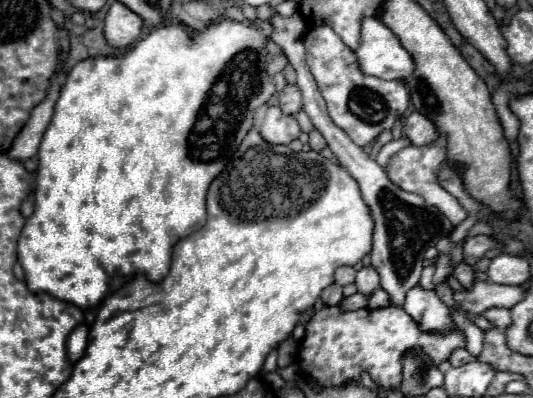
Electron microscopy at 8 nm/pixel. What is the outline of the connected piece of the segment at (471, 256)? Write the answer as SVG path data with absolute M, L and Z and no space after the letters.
M474 236L468 238L464 244L464 262L468 264L476 264L488 250L498 248L500 242L494 240L492 236Z

